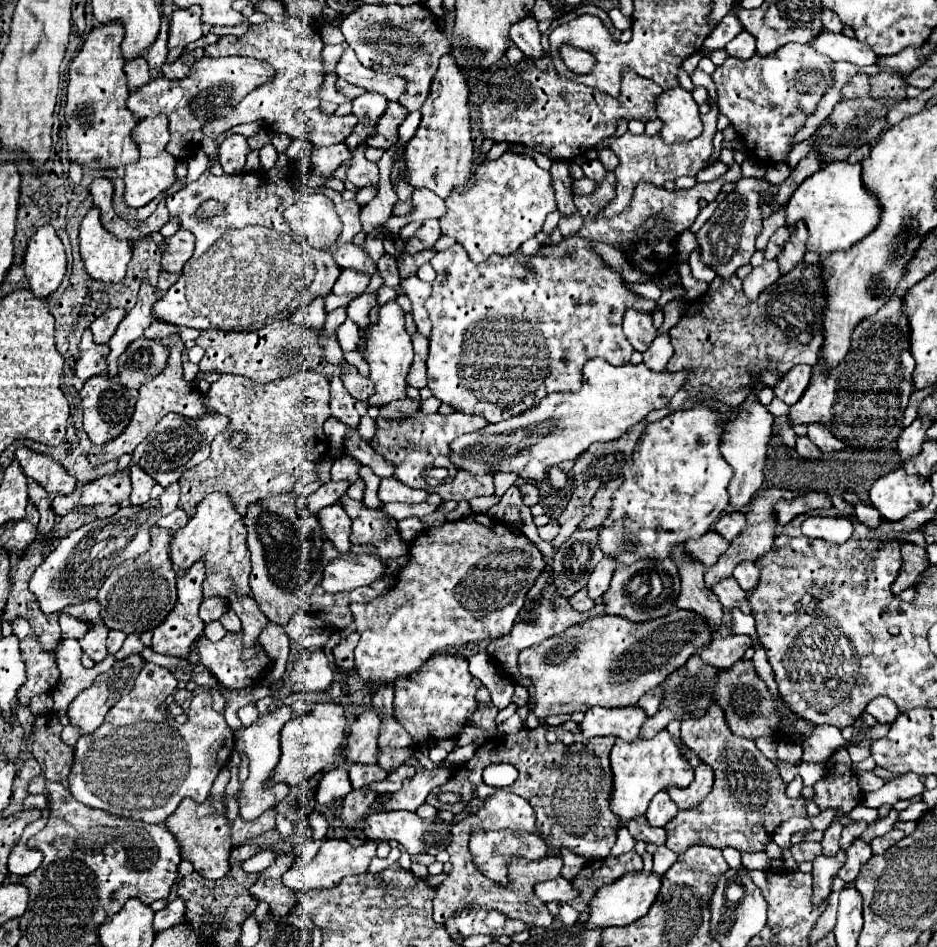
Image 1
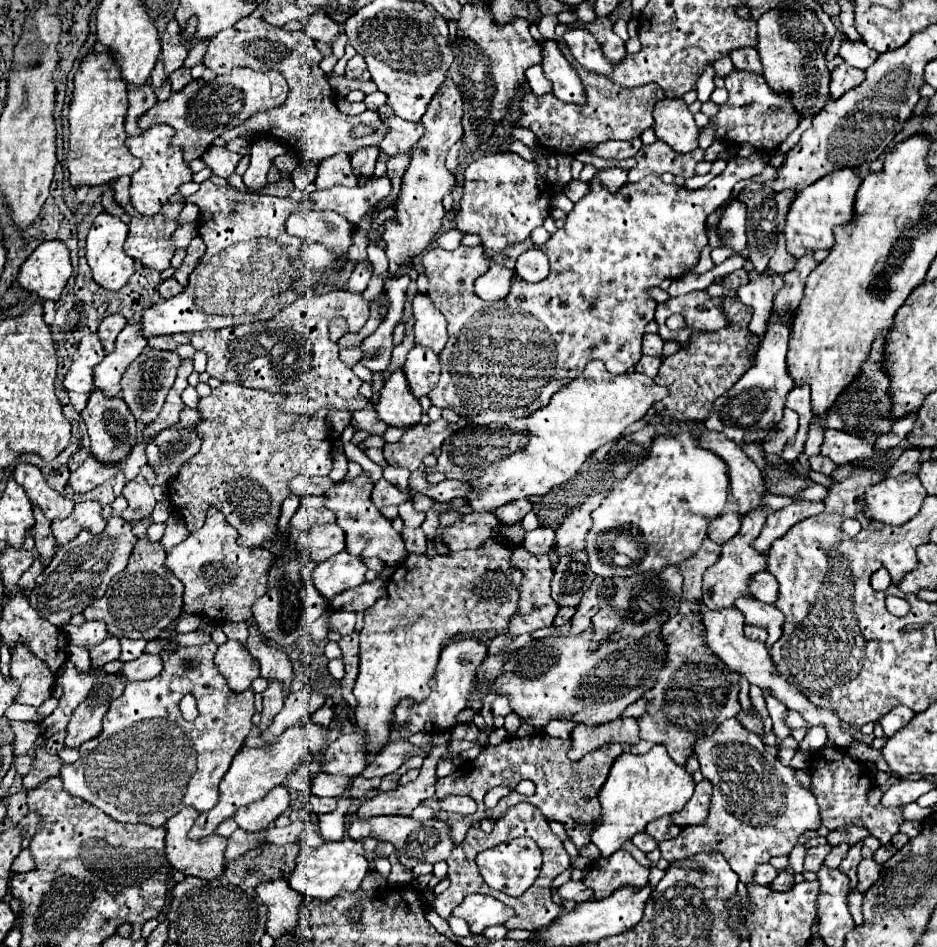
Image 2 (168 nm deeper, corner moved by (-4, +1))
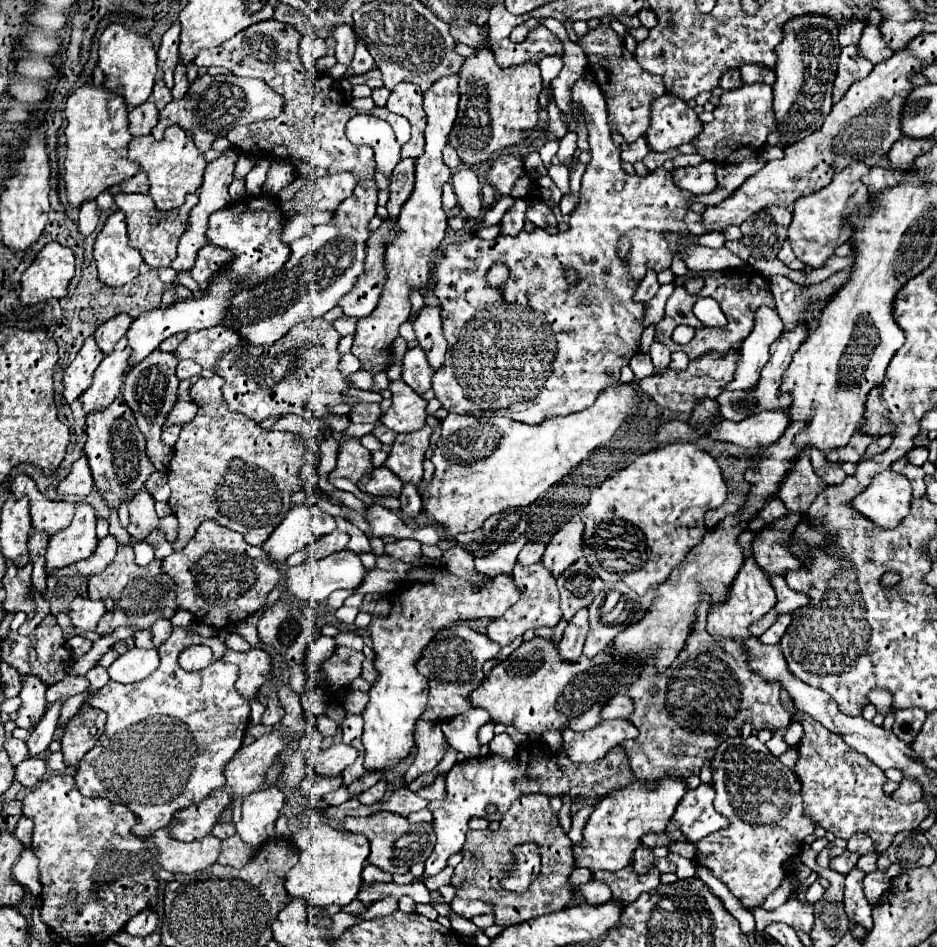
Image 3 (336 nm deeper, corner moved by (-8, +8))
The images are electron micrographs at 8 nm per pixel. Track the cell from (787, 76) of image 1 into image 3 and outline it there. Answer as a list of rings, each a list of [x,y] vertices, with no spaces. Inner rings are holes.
[[[742,85],[736,91],[728,91],[720,97],[720,105],[714,109],[714,121],[704,123],[700,135],[690,143],[710,163],[740,163],[746,155],[752,155],[754,149],[766,145],[766,137],[776,129],[772,115],[772,89],[770,85]]]

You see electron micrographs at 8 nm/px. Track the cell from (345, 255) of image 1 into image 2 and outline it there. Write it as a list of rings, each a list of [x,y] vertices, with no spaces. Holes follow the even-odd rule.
[[[296,212],[286,220],[286,230],[302,240],[314,240],[336,256],[348,254],[352,246],[352,224],[338,212]]]

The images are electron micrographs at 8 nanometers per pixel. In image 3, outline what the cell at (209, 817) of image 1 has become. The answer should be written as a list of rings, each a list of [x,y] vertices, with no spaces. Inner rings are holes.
[[[158,829],[152,833],[152,843],[158,851],[156,863],[170,873],[196,873],[212,863],[216,863],[220,855],[220,839],[214,835],[206,835],[198,841],[184,843],[176,841],[168,835],[168,829]]]

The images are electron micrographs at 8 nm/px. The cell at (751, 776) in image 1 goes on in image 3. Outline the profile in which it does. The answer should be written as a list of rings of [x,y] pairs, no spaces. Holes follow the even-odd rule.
[[[750,735],[748,739],[732,737],[724,739],[720,747],[716,749],[716,755],[710,763],[712,769],[712,787],[716,791],[714,807],[716,811],[734,811],[734,815],[728,819],[728,829],[720,829],[696,843],[698,853],[694,861],[698,865],[708,867],[718,879],[726,883],[730,893],[740,899],[740,903],[748,909],[760,907],[764,899],[780,887],[780,883],[786,877],[786,863],[800,853],[800,847],[804,843],[806,835],[814,833],[812,819],[804,819],[802,811],[802,799],[800,799],[800,781],[796,779],[796,773],[788,767],[784,767],[778,757],[774,757],[768,747],[758,741],[756,735]]]

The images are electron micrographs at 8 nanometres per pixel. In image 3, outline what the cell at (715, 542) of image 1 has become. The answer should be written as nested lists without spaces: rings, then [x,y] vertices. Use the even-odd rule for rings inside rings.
[[[702,599],[698,605],[698,619],[694,623],[692,635],[684,651],[676,657],[668,671],[658,673],[652,663],[644,667],[640,679],[628,687],[628,697],[634,701],[634,711],[630,715],[630,723],[640,731],[634,741],[624,741],[620,747],[626,751],[630,761],[630,769],[636,779],[662,779],[662,777],[690,777],[698,775],[704,765],[714,759],[714,751],[726,737],[738,737],[742,733],[742,725],[750,723],[754,729],[770,729],[778,731],[780,727],[788,727],[792,715],[784,711],[780,703],[780,683],[768,681],[766,677],[754,673],[748,665],[748,653],[740,641],[716,641],[706,631],[706,613],[710,605],[708,599]]]

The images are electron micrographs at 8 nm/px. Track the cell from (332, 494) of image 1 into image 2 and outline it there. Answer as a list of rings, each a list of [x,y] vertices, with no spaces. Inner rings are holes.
[[[304,496],[300,498],[300,506],[296,510],[296,514],[292,516],[290,526],[298,528],[298,530],[310,530],[314,524],[324,524],[324,522],[334,522],[334,514],[332,510],[324,508],[326,496]]]

